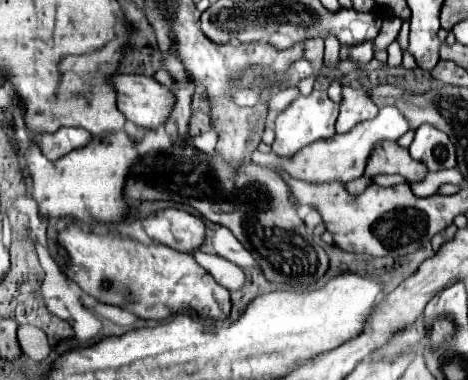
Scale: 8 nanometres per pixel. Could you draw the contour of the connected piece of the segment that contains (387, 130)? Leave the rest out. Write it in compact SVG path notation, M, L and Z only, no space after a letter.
M389 104L389 106L381 106L381 110L375 118L359 122L347 134L337 134L333 138L309 144L299 154L295 154L291 160L285 160L285 158L277 160L275 154L263 154L263 152L257 152L257 150L251 154L251 160L257 162L257 164L263 164L263 166L269 166L269 168L283 166L287 172L291 172L291 176L299 176L301 180L311 180L311 182L343 180L343 182L351 182L351 180L357 180L365 174L367 160L369 160L373 148L377 148L383 140L397 140L405 132L409 132L409 122L407 122L405 114L397 106Z

